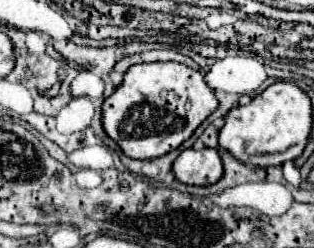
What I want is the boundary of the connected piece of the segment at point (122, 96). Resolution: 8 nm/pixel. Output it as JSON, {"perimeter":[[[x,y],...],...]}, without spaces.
{"perimeter":[[[156,61],[156,63],[138,63],[132,65],[126,73],[122,83],[116,87],[116,91],[104,99],[102,103],[102,127],[106,135],[116,141],[116,145],[122,149],[122,153],[130,159],[154,159],[168,151],[174,151],[180,147],[194,129],[218,107],[218,99],[214,97],[214,91],[206,85],[200,71],[174,63],[174,61]]]}

